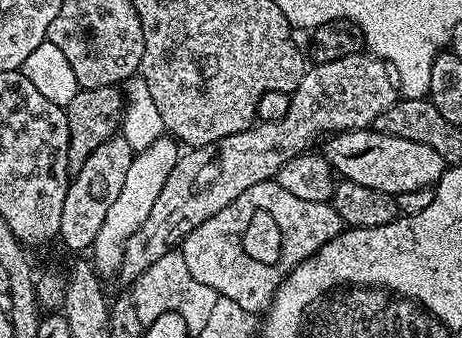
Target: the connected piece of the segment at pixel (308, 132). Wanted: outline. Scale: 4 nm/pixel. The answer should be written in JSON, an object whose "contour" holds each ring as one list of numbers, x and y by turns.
{"contour":[[367,51,346,55,346,59,334,59,334,63,313,64,305,68,302,83,298,83,296,90,290,94,290,111,286,111,282,119,260,121,246,131,238,131,209,145,197,145,181,152,178,163,174,163,174,171,170,171,170,179,166,179,162,191,158,191,158,199,154,199,150,215,146,215,146,223,142,223,142,227,138,227,134,235,130,235,119,276,124,276,126,282,133,283,152,263,173,252,190,231,194,231,202,223,206,223,206,219,222,211,222,207,228,207,234,199,238,199,242,191,254,187,254,183,273,180,282,163,290,163,290,159,298,154,309,152,316,140,319,142,329,135,371,127,374,119,378,119,378,115,382,115,384,111,390,111,397,100,398,85,389,66]]}

